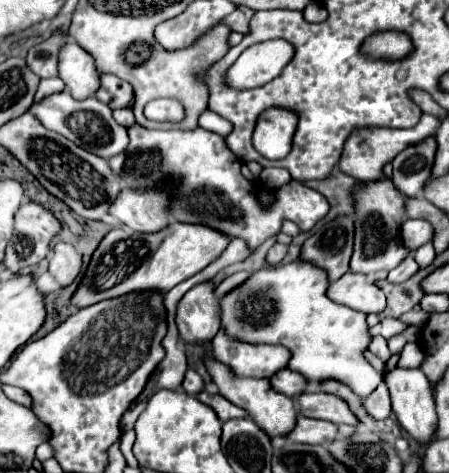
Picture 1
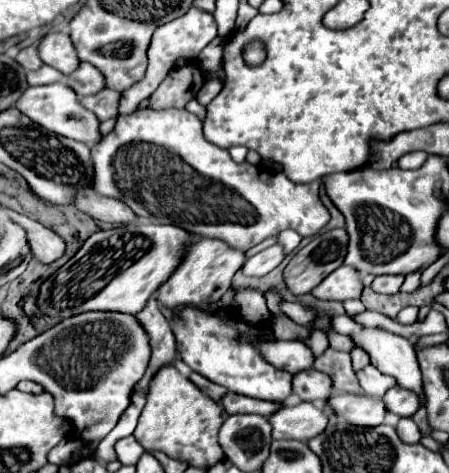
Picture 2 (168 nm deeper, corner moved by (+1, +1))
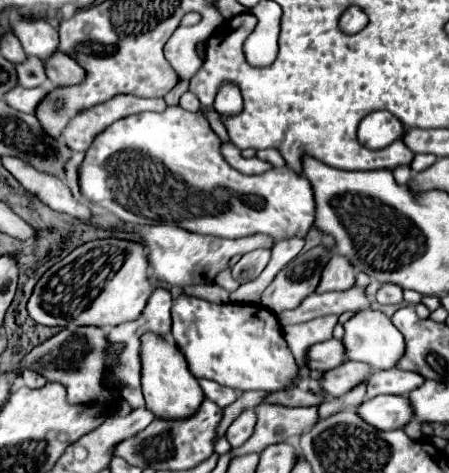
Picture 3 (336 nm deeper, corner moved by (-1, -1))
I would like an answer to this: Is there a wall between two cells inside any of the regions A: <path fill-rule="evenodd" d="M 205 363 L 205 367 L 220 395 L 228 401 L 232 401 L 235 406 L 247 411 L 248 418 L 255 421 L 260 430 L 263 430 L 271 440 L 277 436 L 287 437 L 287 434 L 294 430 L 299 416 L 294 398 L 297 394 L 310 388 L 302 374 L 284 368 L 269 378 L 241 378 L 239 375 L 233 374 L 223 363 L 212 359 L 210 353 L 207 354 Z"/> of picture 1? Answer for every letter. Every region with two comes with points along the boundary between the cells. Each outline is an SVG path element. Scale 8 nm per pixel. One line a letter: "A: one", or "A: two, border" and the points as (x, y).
A: two, border (269, 378), (268, 380), (275, 390), (293, 398)

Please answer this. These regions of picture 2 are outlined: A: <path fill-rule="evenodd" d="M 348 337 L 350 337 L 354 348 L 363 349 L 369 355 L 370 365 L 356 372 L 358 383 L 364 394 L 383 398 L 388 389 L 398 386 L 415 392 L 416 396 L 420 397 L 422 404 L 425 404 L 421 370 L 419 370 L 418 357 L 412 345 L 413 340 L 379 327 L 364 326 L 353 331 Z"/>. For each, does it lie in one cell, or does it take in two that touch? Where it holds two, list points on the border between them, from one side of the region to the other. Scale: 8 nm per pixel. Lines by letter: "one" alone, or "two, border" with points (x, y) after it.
A: two, border (370, 364), (380, 372), (390, 375), (395, 380), (396, 385)

